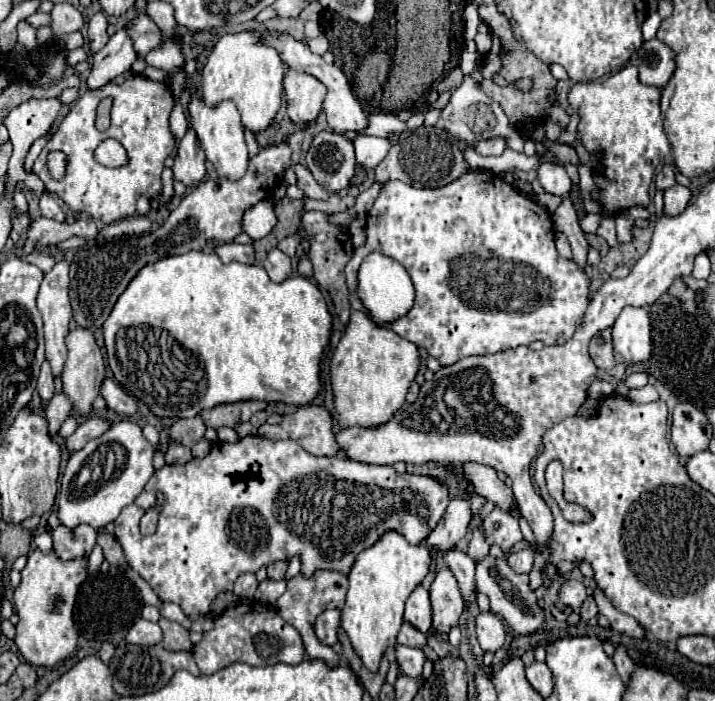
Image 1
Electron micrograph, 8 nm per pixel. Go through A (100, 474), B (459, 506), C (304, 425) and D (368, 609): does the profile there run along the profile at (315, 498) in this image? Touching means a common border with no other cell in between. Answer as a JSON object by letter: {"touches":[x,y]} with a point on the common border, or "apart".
{"A":{"touches":[135,497]},"B":{"touches":[439,521]},"C":{"touches":[299,444]},"D":{"touches":[379,539]}}

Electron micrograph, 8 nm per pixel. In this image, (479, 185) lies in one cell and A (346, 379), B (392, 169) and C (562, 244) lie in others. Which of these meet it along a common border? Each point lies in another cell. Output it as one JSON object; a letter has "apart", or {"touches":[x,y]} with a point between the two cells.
{"A":{"touches":[403,336]},"B":{"touches":[426,186]},"C":{"touches":[557,250]}}

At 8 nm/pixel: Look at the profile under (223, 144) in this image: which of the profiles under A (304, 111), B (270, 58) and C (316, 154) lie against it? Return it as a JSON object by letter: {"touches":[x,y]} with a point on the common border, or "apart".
{"A":"apart","B":{"touches":[222,102]},"C":"apart"}

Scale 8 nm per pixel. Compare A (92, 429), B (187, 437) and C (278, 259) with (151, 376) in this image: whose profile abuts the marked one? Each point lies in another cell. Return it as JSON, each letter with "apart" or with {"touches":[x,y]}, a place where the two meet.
{"A":"apart","B":{"touches":[188,417]},"C":{"touches":[271,279]}}

